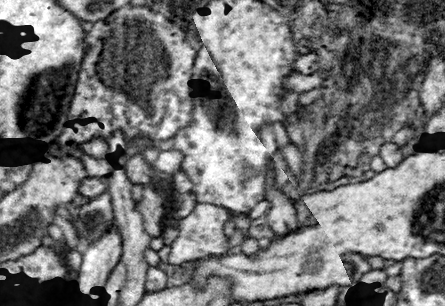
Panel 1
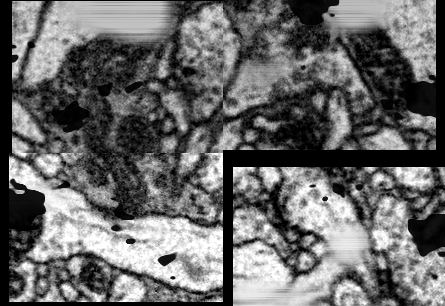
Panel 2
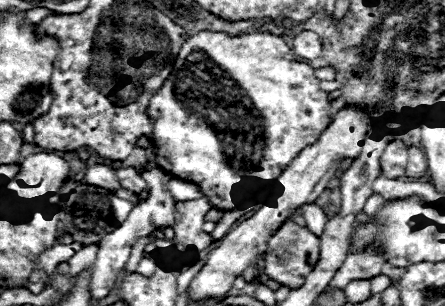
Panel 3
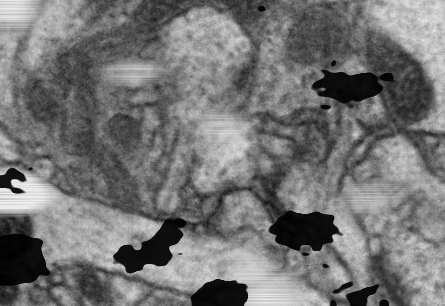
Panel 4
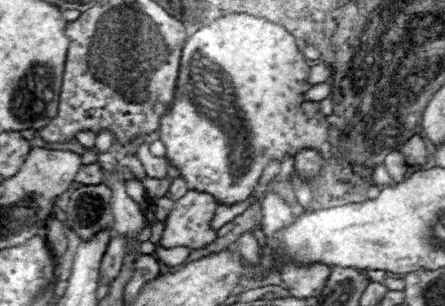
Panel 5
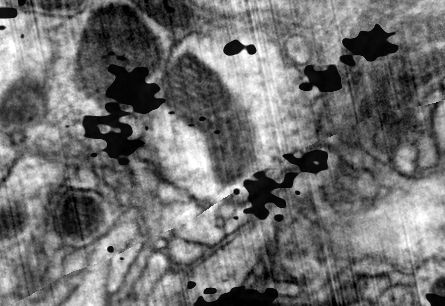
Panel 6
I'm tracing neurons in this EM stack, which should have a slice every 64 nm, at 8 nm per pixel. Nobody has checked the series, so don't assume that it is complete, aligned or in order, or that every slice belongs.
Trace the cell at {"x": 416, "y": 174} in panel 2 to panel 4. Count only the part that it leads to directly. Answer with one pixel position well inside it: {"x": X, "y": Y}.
{"x": 441, "y": 213}

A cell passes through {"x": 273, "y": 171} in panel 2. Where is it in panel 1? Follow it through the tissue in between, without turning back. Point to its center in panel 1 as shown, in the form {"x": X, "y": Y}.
{"x": 181, "y": 182}

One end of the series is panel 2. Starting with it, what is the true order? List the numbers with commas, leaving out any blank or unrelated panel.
2, 4, 1, 5, 6, 3

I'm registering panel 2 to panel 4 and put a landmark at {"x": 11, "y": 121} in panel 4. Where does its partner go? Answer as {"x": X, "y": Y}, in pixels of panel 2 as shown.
{"x": 22, "y": 122}

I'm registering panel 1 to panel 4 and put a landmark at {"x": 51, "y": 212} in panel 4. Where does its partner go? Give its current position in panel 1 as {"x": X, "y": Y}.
{"x": 386, "y": 198}

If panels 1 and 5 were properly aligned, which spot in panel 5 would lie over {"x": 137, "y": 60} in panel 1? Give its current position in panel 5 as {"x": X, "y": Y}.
{"x": 130, "y": 46}

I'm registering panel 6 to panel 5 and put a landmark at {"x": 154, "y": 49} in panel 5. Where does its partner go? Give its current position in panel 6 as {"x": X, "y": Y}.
{"x": 143, "y": 54}

